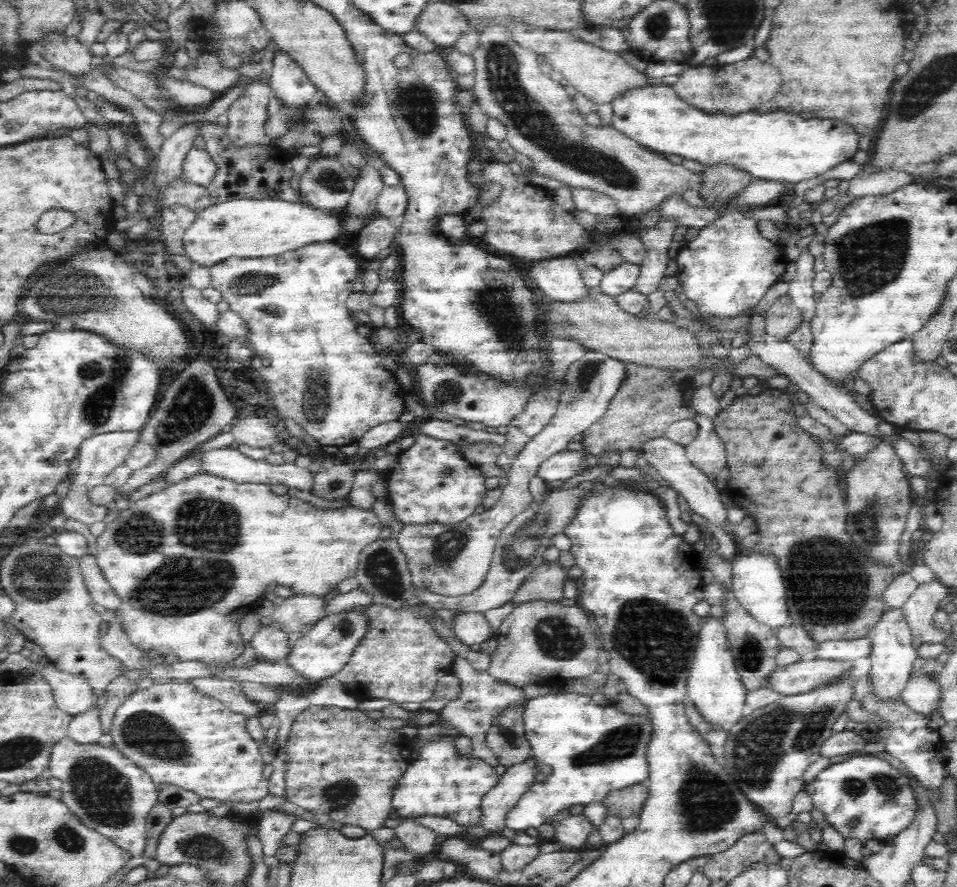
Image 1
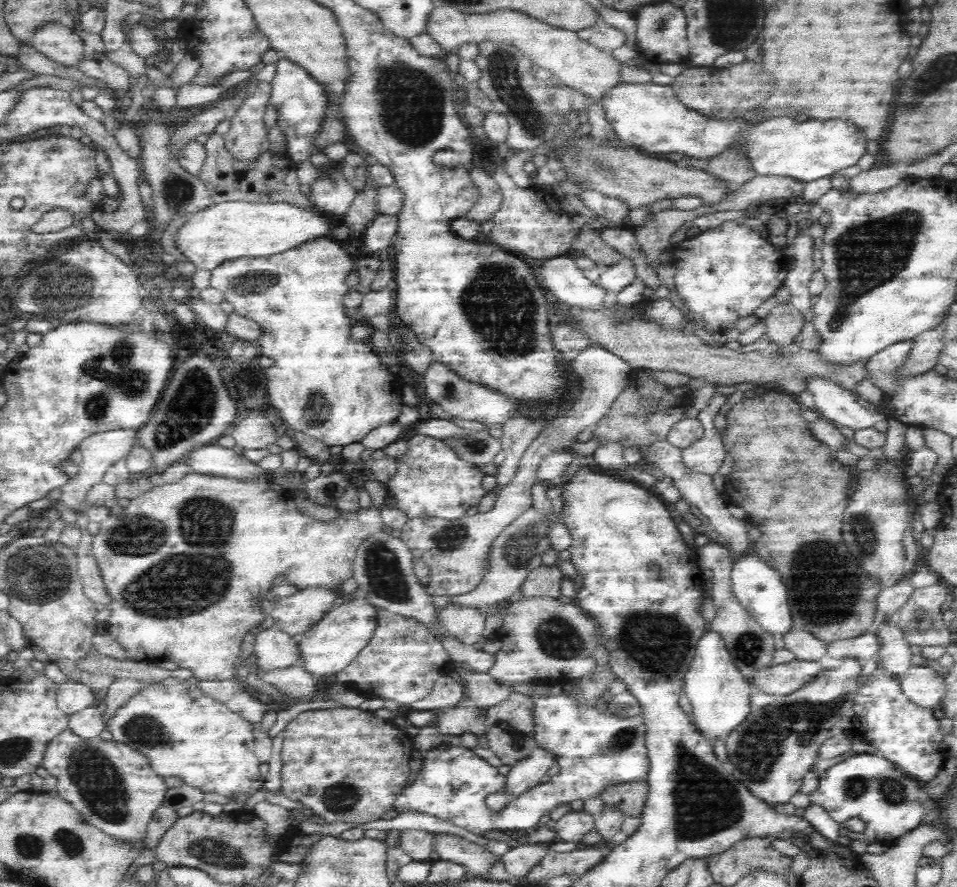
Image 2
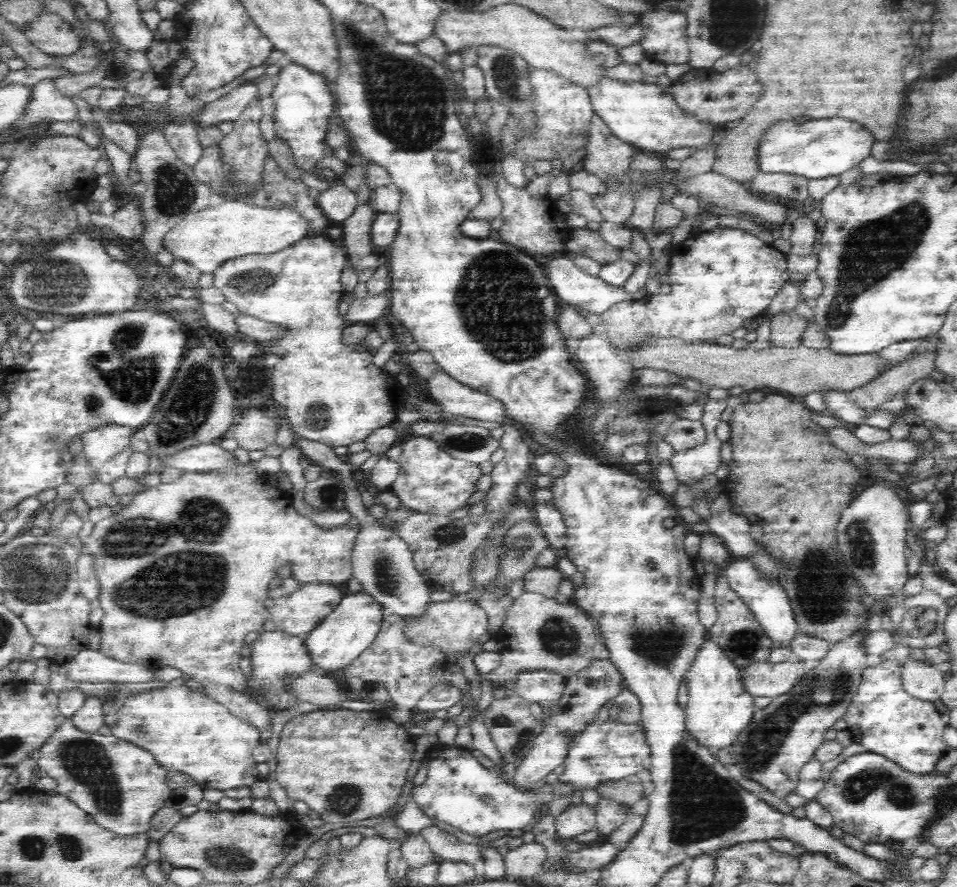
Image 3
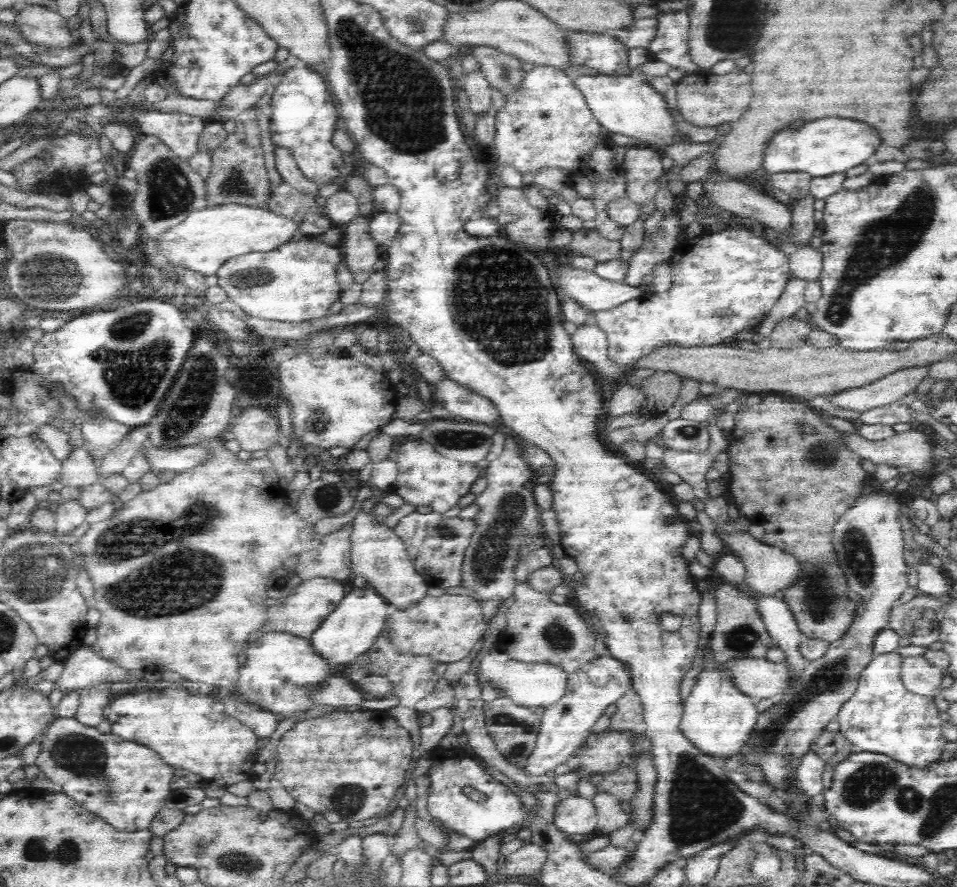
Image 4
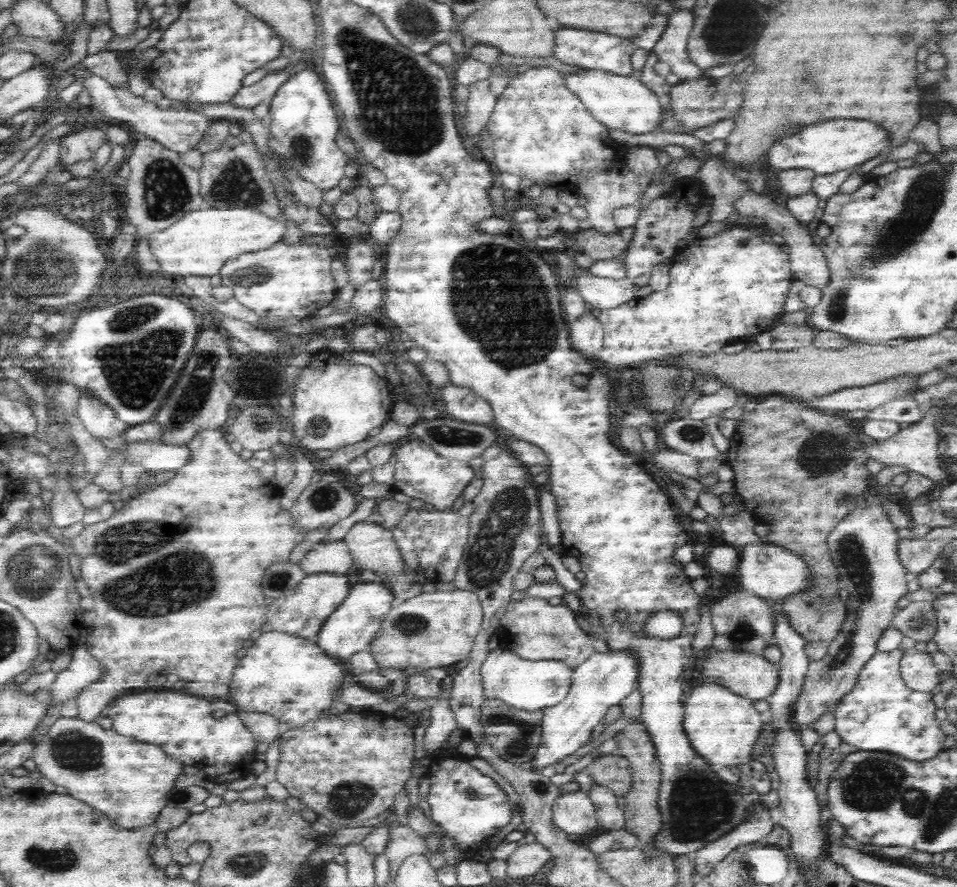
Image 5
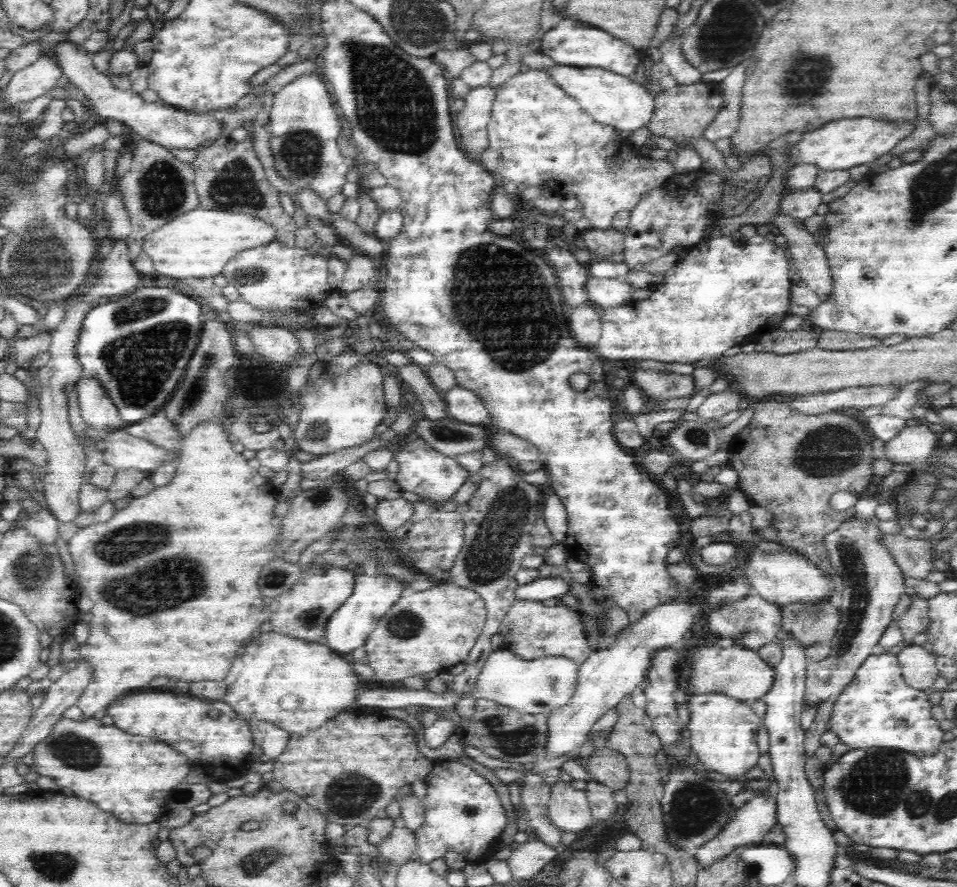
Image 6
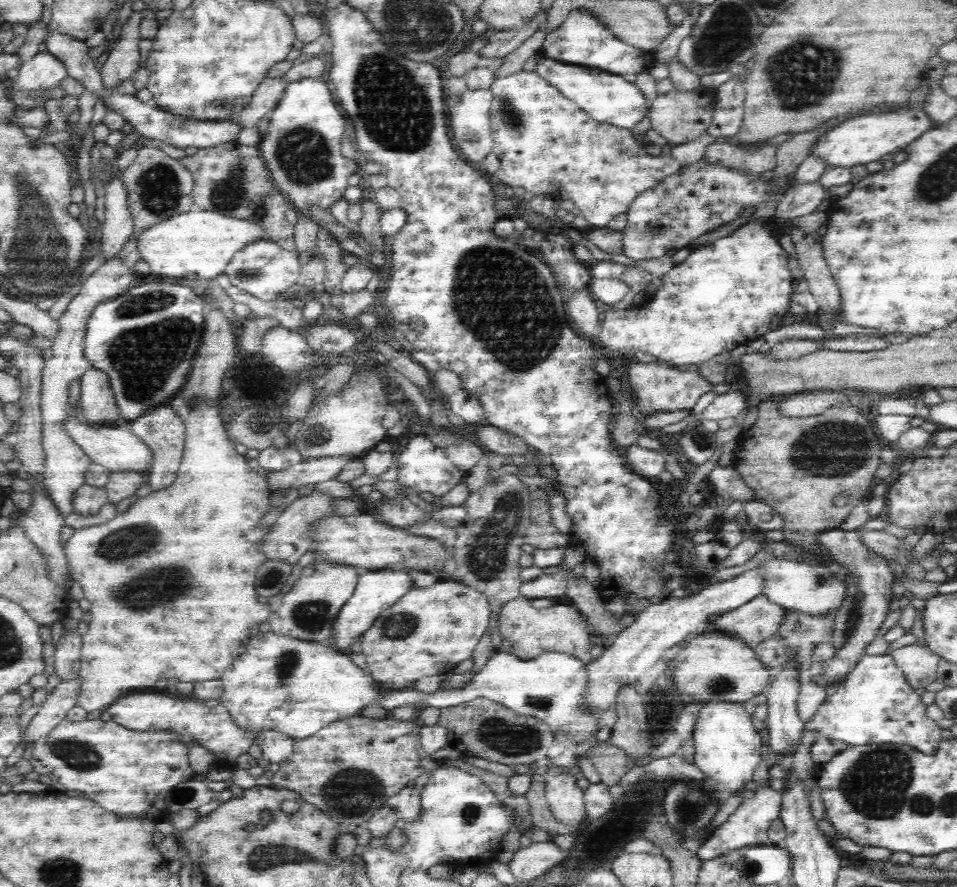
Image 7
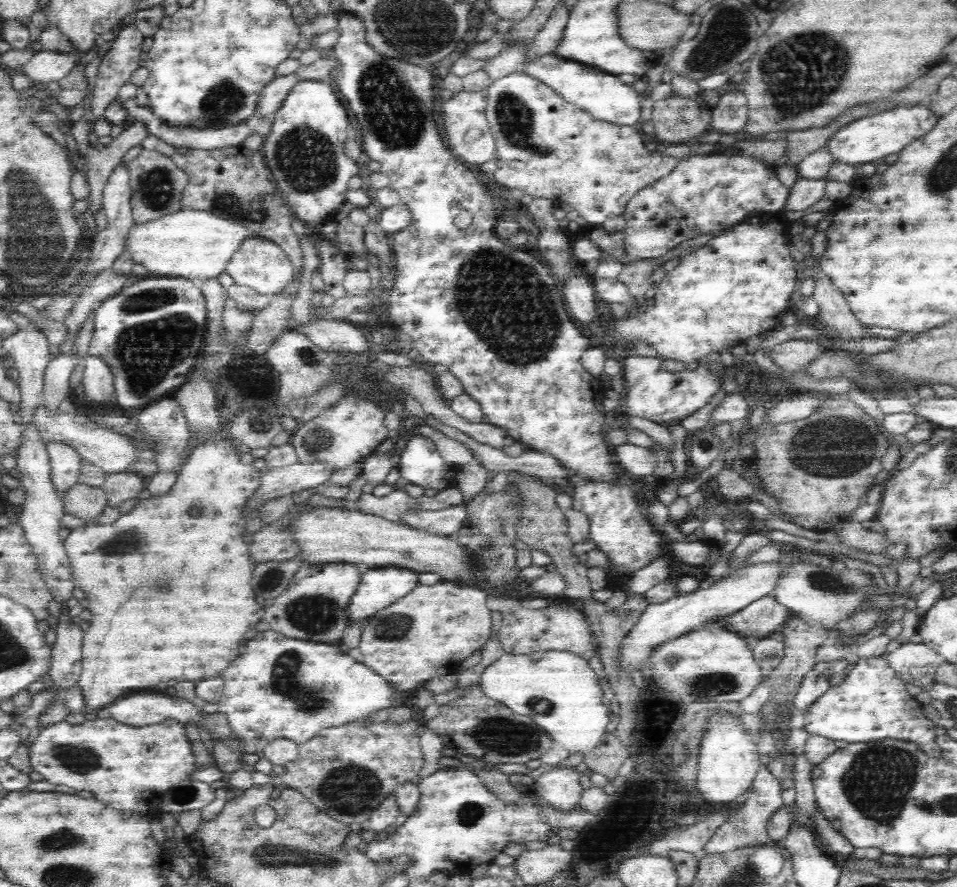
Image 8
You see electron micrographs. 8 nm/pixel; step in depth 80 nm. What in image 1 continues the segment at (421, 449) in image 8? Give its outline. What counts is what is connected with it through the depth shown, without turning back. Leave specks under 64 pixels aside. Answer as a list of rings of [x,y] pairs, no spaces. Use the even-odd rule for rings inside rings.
[[[416,431],[412,446],[397,457],[386,479],[386,499],[404,525],[460,524],[474,515],[487,493],[485,477],[460,453],[457,445]]]

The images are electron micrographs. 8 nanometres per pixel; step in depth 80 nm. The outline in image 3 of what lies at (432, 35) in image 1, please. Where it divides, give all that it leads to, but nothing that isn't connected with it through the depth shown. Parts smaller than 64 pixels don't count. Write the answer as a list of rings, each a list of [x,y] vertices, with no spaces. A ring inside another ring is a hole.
[[[502,4],[483,13],[442,11],[434,22],[434,36],[446,47],[449,55],[464,47],[498,45],[510,48],[526,59],[533,69],[555,72],[560,78],[587,91],[608,78],[608,67],[596,60],[596,55],[590,52],[585,42],[574,38],[568,29],[559,28],[548,19],[516,4]]]

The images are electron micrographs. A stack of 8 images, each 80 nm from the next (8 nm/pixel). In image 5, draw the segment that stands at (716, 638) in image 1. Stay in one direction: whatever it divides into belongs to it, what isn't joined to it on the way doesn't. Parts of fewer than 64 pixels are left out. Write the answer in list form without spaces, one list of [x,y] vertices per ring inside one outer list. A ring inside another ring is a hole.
[[[702,680],[697,686],[687,690],[683,703],[686,714],[683,717],[682,727],[690,745],[699,756],[702,756],[715,768],[722,766],[726,768],[739,767],[739,765],[750,761],[754,742],[762,730],[761,714],[757,712],[754,703],[747,700],[745,696],[732,692],[725,684],[710,680]]]

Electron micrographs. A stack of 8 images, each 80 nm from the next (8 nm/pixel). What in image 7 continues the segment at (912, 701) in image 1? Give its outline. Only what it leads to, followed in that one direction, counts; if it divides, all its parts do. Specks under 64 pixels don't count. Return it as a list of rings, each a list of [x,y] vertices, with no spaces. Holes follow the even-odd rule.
[[[914,643],[892,651],[891,655],[912,688],[925,688],[937,680],[939,656],[927,646]]]

